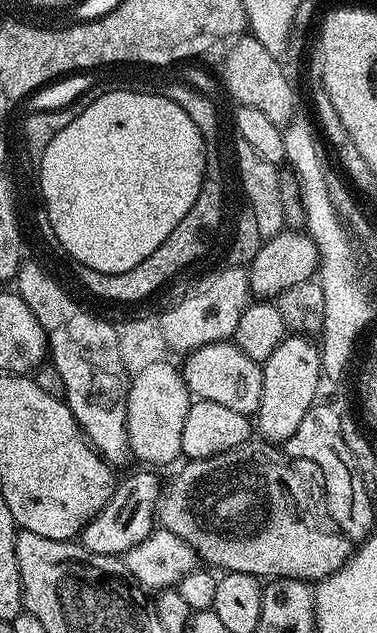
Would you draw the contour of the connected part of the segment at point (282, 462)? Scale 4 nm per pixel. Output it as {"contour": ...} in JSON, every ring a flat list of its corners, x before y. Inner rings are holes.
{"contour":[[249,438,245,444,234,446,222,454,188,460,185,465,169,484,167,481,163,485,158,524,170,530,170,534,182,538,182,542,190,545,203,563,224,572,246,573,262,580,319,582,337,572,351,556,352,542,334,522,321,493,308,493,303,478,291,468,293,465,275,443]]}

